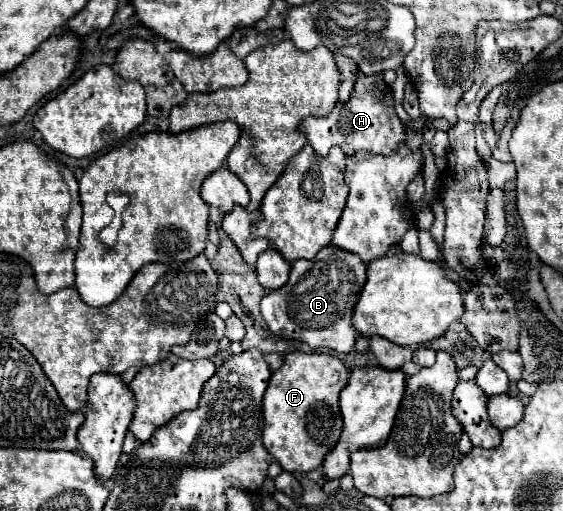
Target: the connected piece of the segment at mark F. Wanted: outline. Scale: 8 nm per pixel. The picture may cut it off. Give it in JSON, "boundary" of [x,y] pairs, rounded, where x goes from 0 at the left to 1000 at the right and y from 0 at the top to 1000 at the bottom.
{"boundary":[[[517,689],[496,724],[485,728],[467,779],[467,873],[510,924],[549,924],[570,912],[577,888],[606,853],[602,767],[620,744],[609,708],[584,693]]]}

